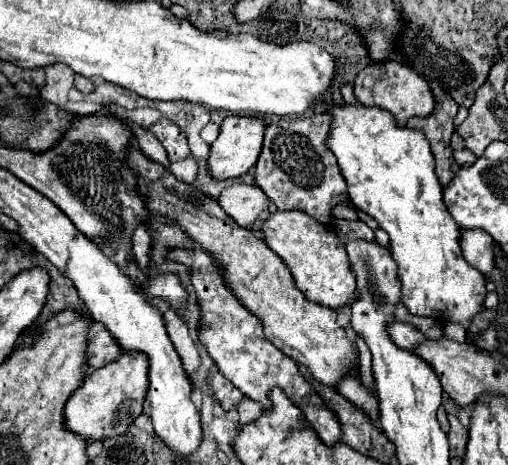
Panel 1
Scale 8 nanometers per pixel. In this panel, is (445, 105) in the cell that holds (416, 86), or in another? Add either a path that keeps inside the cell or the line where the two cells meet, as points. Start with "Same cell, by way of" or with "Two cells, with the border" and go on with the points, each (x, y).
Two cells, with the border (407, 126), (407, 122), (412, 117), (426, 118), (434, 112), (436, 98), (434, 93), (432, 93), (429, 82)

